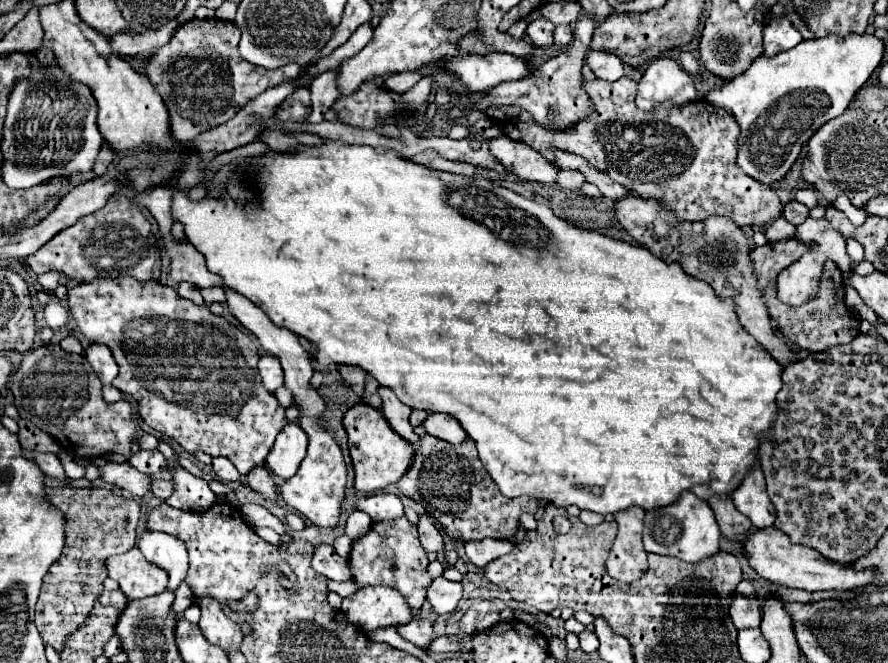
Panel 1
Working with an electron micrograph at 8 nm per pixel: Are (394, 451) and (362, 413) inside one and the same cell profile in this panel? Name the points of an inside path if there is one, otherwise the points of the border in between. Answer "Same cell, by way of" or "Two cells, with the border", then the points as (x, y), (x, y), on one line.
Same cell, by way of (370, 437)

